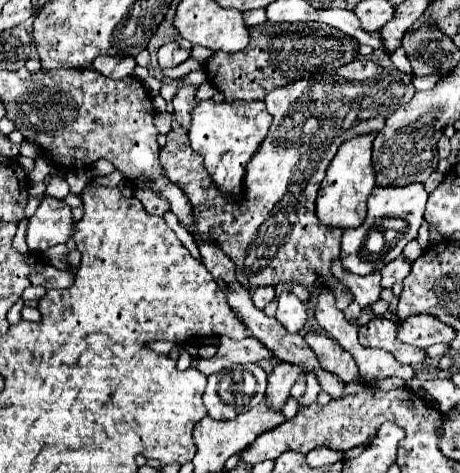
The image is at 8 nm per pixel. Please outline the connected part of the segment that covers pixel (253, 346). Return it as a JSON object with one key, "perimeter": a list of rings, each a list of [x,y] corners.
{"perimeter":[[[220,336],[220,346],[214,358],[204,360],[196,358],[196,368],[210,376],[212,372],[220,372],[224,368],[236,368],[236,364],[244,366],[248,362],[258,362],[262,358],[272,358],[272,352],[264,348],[256,338],[244,338],[244,340],[232,340],[226,336]]]}

